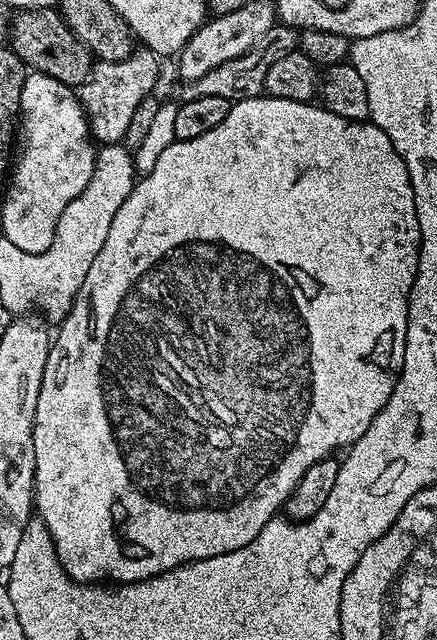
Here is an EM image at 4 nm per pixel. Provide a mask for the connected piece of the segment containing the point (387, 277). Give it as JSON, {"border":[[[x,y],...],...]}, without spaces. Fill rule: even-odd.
{"border":[[[258,97],[258,98],[256,98],[256,99],[238,99],[238,100],[236,100],[236,102],[234,102],[234,103],[233,103],[233,104],[232,104],[232,106],[230,106],[230,108],[229,108],[229,112],[228,112],[228,113],[227,113],[227,117],[223,117],[223,121],[222,121],[222,123],[220,123],[220,125],[215,125],[215,129],[211,129],[211,133],[203,133],[203,137],[195,137],[195,138],[194,138],[194,139],[192,139],[192,140],[191,140],[191,141],[183,141],[183,140],[182,140],[182,139],[179,139],[179,140],[176,140],[176,142],[173,142],[173,143],[172,143],[172,144],[171,144],[171,145],[168,145],[168,146],[167,146],[167,149],[165,149],[165,150],[164,150],[164,151],[163,151],[163,153],[161,153],[161,154],[160,154],[160,156],[159,156],[159,161],[156,161],[156,162],[155,162],[155,167],[154,167],[154,168],[153,168],[153,169],[151,169],[151,170],[150,170],[150,171],[147,171],[147,172],[144,172],[144,174],[142,174],[142,175],[141,175],[141,176],[140,176],[140,178],[138,178],[138,179],[137,179],[137,180],[136,180],[136,182],[134,182],[134,184],[133,184],[133,188],[132,188],[132,189],[131,189],[131,193],[130,193],[130,194],[129,194],[129,196],[128,196],[128,197],[127,197],[127,201],[123,201],[123,205],[122,205],[122,207],[121,207],[121,208],[119,208],[119,213],[115,213],[115,221],[111,221],[111,230],[109,230],[109,232],[108,232],[108,233],[107,233],[107,241],[103,241],[103,249],[99,249],[99,253],[98,253],[98,255],[96,255],[96,256],[95,256],[95,261],[94,261],[94,263],[93,263],[93,264],[92,264],[92,265],[91,265],[91,269],[87,269],[87,277],[86,277],[86,278],[85,278],[85,280],[84,280],[84,281],[83,281],[83,285],[82,285],[82,286],[81,286],[81,288],[80,288],[80,289],[79,289],[79,293],[78,293],[78,294],[77,294],[77,296],[76,296],[76,297],[75,297],[75,301],[74,301],[74,302],[73,302],[73,304],[72,304],[72,305],[71,305],[71,309],[70,309],[70,310],[69,310],[69,312],[67,312],[67,314],[65,314],[65,317],[64,317],[64,319],[62,319],[62,320],[61,320],[61,322],[60,322],[60,324],[59,324],[59,326],[58,326],[58,327],[57,327],[57,328],[56,328],[56,331],[57,331],[57,330],[58,330],[58,331],[57,331],[57,335],[56,335],[56,331],[55,331],[55,334],[54,334],[54,335],[53,335],[53,336],[52,336],[52,339],[51,339],[51,346],[50,346],[50,348],[49,348],[49,356],[48,356],[48,357],[47,357],[47,365],[46,365],[46,366],[45,366],[45,368],[44,368],[44,369],[43,369],[43,381],[42,381],[42,382],[41,382],[41,384],[40,384],[40,385],[39,385],[39,397],[38,397],[38,398],[37,398],[37,404],[36,404],[36,405],[35,405],[35,425],[34,425],[34,426],[33,426],[33,444],[34,444],[34,445],[35,445],[35,473],[34,473],[34,474],[33,474],[33,501],[34,501],[34,504],[35,504],[35,511],[36,511],[36,514],[37,514],[37,515],[38,515],[38,516],[39,516],[39,518],[40,518],[40,520],[41,520],[41,522],[42,522],[42,523],[44,523],[44,524],[45,524],[45,527],[46,527],[46,529],[47,529],[47,530],[49,530],[49,532],[50,532],[50,533],[51,533],[51,537],[52,537],[52,538],[53,538],[53,546],[54,546],[54,547],[56,547],[56,548],[57,548],[57,560],[58,560],[58,561],[59,561],[59,562],[61,562],[61,564],[62,564],[62,565],[63,565],[63,569],[64,569],[64,570],[65,570],[65,572],[67,572],[67,574],[68,574],[68,575],[69,575],[69,577],[70,577],[70,579],[72,579],[72,580],[73,580],[73,582],[75,582],[75,583],[84,583],[84,584],[86,584],[86,585],[89,585],[89,584],[92,584],[92,583],[93,583],[93,582],[94,582],[94,581],[101,581],[101,580],[104,580],[104,579],[101,579],[101,578],[103,578],[103,577],[104,577],[104,575],[106,575],[106,577],[107,577],[107,578],[109,578],[109,579],[106,579],[106,580],[109,580],[109,581],[112,581],[112,582],[113,582],[113,583],[114,583],[114,584],[118,584],[118,583],[138,583],[138,582],[139,582],[139,581],[143,581],[143,580],[144,580],[144,579],[150,579],[150,578],[151,578],[151,577],[155,577],[155,576],[156,576],[156,575],[162,575],[162,573],[164,573],[164,571],[170,571],[170,570],[171,570],[171,569],[175,569],[175,568],[176,568],[176,567],[182,567],[182,565],[183,565],[183,564],[184,564],[184,563],[194,563],[194,562],[195,562],[195,561],[199,561],[199,560],[200,560],[200,559],[206,559],[206,558],[207,558],[207,557],[219,557],[219,556],[220,556],[220,555],[222,555],[222,554],[223,554],[223,553],[231,553],[231,552],[232,552],[232,551],[234,551],[234,550],[235,550],[235,549],[243,549],[243,545],[247,545],[247,541],[255,541],[255,537],[259,537],[259,529],[263,529],[263,525],[267,525],[267,521],[271,521],[271,520],[272,520],[272,519],[274,519],[274,518],[275,518],[275,516],[276,516],[276,515],[277,515],[277,514],[278,514],[278,512],[280,512],[280,511],[281,511],[281,510],[282,510],[282,508],[284,508],[284,506],[285,506],[285,502],[287,502],[287,501],[288,501],[288,500],[289,500],[289,494],[290,494],[290,493],[291,493],[291,492],[293,492],[293,491],[294,491],[294,489],[295,489],[295,488],[297,488],[297,486],[298,486],[298,485],[299,485],[299,481],[300,481],[300,480],[301,480],[301,478],[302,478],[302,477],[303,477],[303,473],[304,473],[304,472],[305,472],[305,471],[306,471],[306,470],[307,470],[307,469],[311,469],[311,465],[315,465],[315,464],[316,464],[316,463],[317,463],[317,462],[319,462],[319,460],[320,460],[320,459],[328,459],[328,458],[330,458],[330,456],[332,456],[332,455],[333,455],[333,454],[334,454],[334,452],[333,452],[333,450],[335,450],[335,449],[336,449],[336,447],[341,447],[341,448],[340,448],[340,449],[345,449],[345,448],[348,448],[348,447],[349,447],[349,446],[350,446],[350,445],[351,445],[351,444],[353,444],[353,443],[354,443],[354,442],[355,442],[355,441],[359,441],[359,437],[363,437],[363,433],[367,433],[367,425],[371,425],[371,421],[375,421],[375,417],[376,417],[376,416],[377,416],[377,414],[378,414],[378,413],[379,413],[379,409],[383,409],[383,405],[387,405],[387,397],[391,397],[391,393],[392,393],[392,392],[393,392],[393,390],[394,390],[394,389],[395,389],[395,385],[396,385],[396,384],[397,384],[397,376],[398,376],[398,375],[400,375],[400,373],[401,373],[401,366],[402,366],[402,365],[403,365],[403,353],[404,353],[404,352],[405,352],[405,342],[406,342],[406,341],[407,341],[407,317],[408,317],[408,316],[409,316],[409,294],[410,294],[410,293],[411,293],[411,289],[412,289],[412,288],[413,288],[413,282],[414,282],[414,281],[415,281],[415,277],[416,277],[416,276],[417,276],[417,266],[418,266],[418,265],[419,265],[419,253],[420,253],[420,252],[421,252],[421,234],[420,234],[420,233],[419,233],[419,221],[418,221],[418,220],[417,220],[417,214],[416,214],[416,213],[415,213],[415,197],[414,197],[414,196],[413,196],[413,190],[412,190],[412,189],[411,189],[411,177],[407,177],[407,165],[403,165],[403,157],[399,157],[399,153],[398,153],[398,152],[397,152],[397,150],[396,150],[396,149],[395,149],[395,145],[391,145],[391,137],[387,137],[387,133],[383,133],[383,129],[379,129],[379,128],[378,128],[378,127],[377,127],[377,126],[375,126],[375,125],[374,125],[374,123],[373,123],[373,122],[371,122],[371,121],[351,121],[351,120],[350,120],[350,119],[344,119],[344,118],[343,118],[343,117],[339,117],[339,116],[338,116],[338,115],[336,115],[336,114],[335,114],[335,113],[331,113],[331,112],[330,112],[330,111],[328,111],[328,109],[326,109],[326,107],[324,107],[324,106],[323,106],[323,105],[318,105],[318,104],[317,104],[317,103],[316,103],[316,102],[313,102],[313,101],[310,101],[310,102],[308,102],[308,103],[300,103],[300,102],[299,102],[299,101],[287,101],[287,100],[286,100],[286,99],[274,99],[274,98],[272,98],[272,97]]]}

